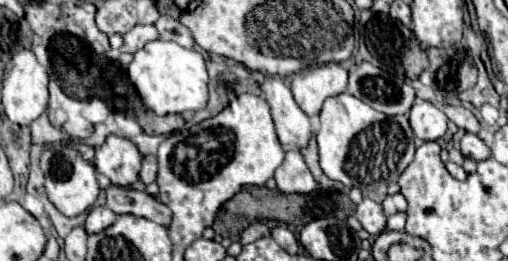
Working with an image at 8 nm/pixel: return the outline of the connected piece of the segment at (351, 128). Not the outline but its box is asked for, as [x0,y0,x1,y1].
[316,93,414,191]

